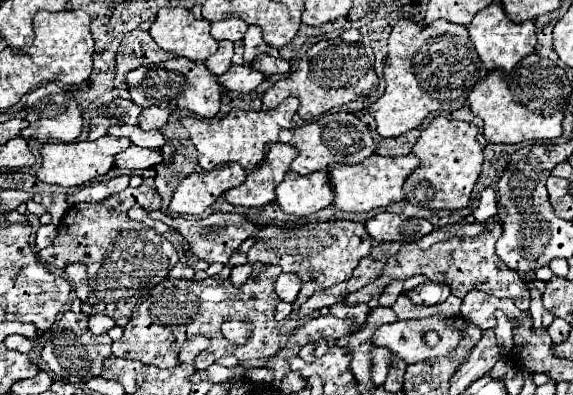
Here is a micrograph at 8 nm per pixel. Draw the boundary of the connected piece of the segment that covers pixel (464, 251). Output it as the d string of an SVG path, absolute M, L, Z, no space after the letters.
M493 219L487 223L485 235L479 237L453 237L441 243L435 243L427 251L419 249L415 243L403 243L401 251L387 259L385 269L381 277L377 277L373 283L361 287L355 293L349 293L343 301L345 303L367 303L371 297L379 297L385 285L389 285L395 279L409 279L413 275L425 275L433 283L447 283L451 287L451 293L457 297L465 297L471 289L485 291L495 297L507 297L513 299L515 305L523 311L529 309L529 287L527 281L519 277L519 273L511 271L497 255L495 255L495 243L501 235L501 225Z

